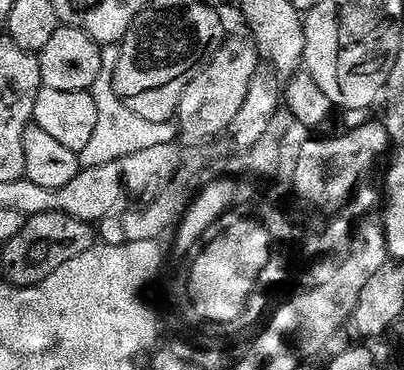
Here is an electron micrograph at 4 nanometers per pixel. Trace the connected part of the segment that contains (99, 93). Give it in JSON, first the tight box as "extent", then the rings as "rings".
{"extent":[77,45,177,168],"rings":[[[107,45],[101,50],[101,69],[97,73],[97,81],[93,81],[89,89],[93,97],[93,106],[97,108],[97,122],[85,149],[77,153],[80,168],[105,165],[105,161],[117,161],[117,157],[125,157],[125,153],[137,153],[137,149],[149,149],[152,145],[176,142],[177,123],[174,118],[165,121],[145,121],[145,117],[137,117],[133,109],[125,109],[111,84],[118,56],[118,46]]]}

